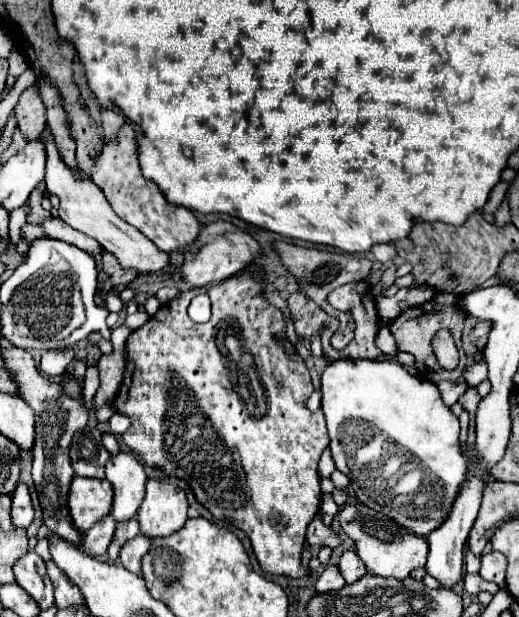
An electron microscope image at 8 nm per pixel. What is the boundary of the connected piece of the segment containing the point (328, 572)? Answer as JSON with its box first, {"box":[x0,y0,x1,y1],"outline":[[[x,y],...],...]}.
{"box":[315,565,345,593],"outline":[[[327,565],[325,571],[319,575],[319,579],[317,579],[317,583],[315,583],[317,591],[323,591],[323,593],[327,593],[327,591],[337,591],[337,589],[341,589],[343,585],[345,585],[345,579],[343,579],[343,575],[337,571],[337,565]]]}

